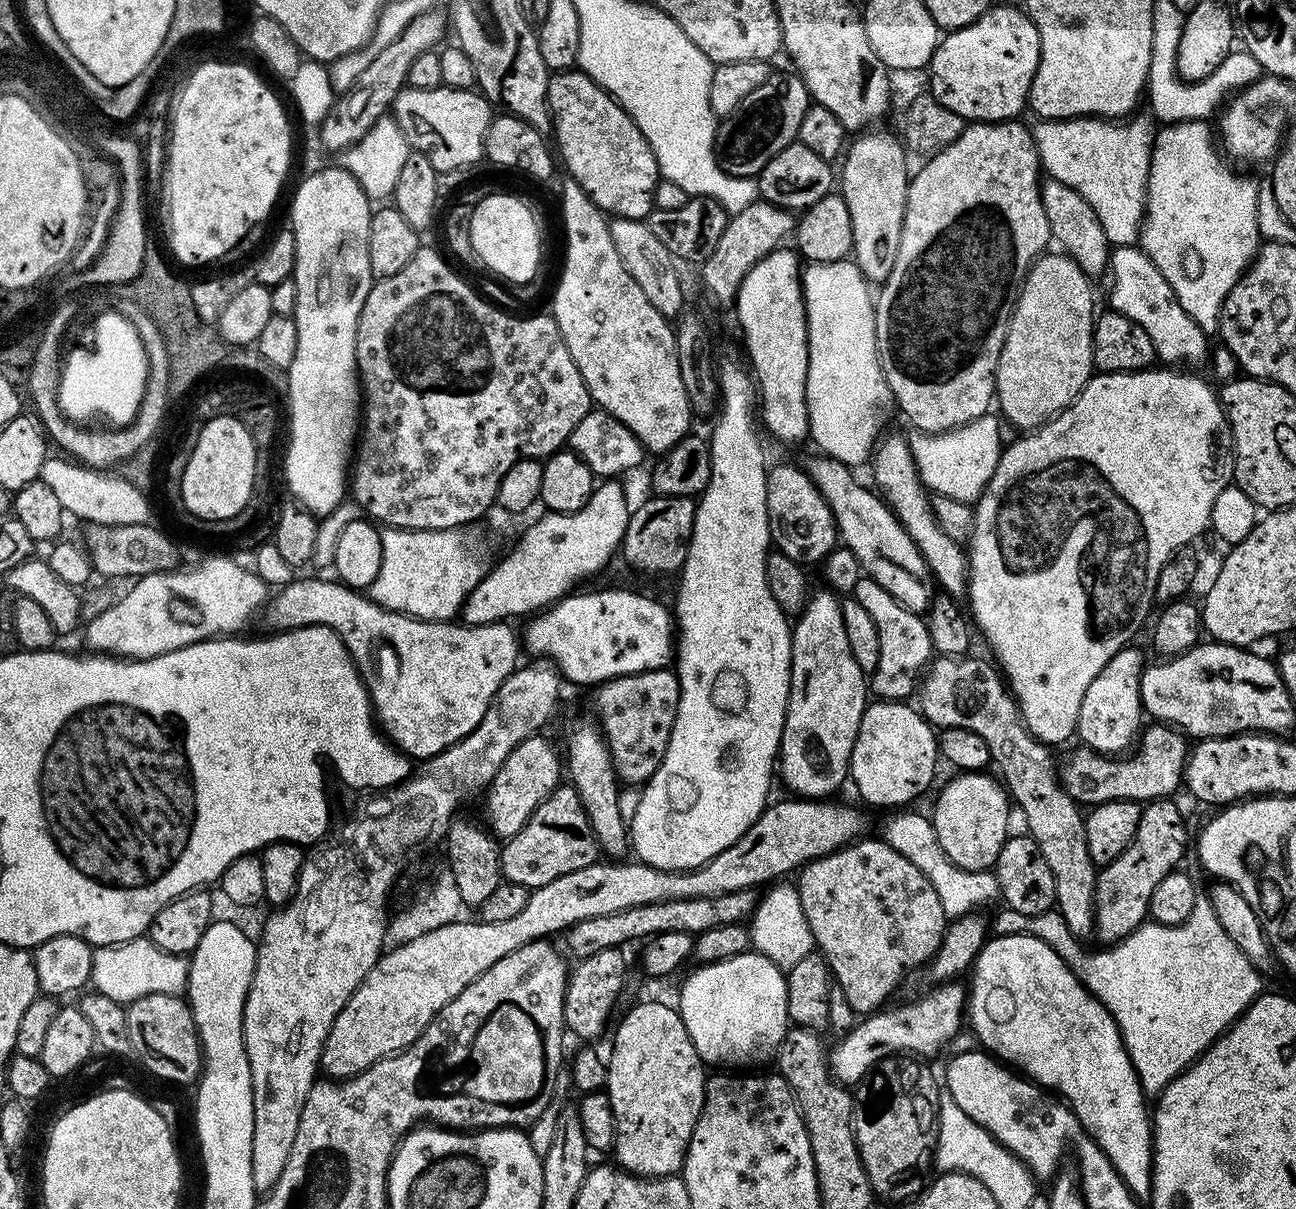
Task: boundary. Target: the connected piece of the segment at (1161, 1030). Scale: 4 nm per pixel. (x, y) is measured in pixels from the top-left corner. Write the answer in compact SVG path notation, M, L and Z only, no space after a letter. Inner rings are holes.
M1197 895L1196 904L1193 907L1193 912L1190 913L1187 920L1183 924L1164 925L1155 922L1145 922L1139 924L1136 929L1125 940L1117 940L1115 944L1105 947L1104 952L1096 952L1093 956L1087 956L1081 946L1081 941L1070 932L1070 928L1066 924L1066 919L1057 910L1043 912L1042 914L1018 914L1018 910L1010 910L1007 906L1001 907L1001 912L991 917L990 928L995 935L998 936L1033 936L1038 938L1038 942L1046 942L1046 946L1050 946L1050 950L1054 950L1054 954L1058 954L1058 958L1062 958L1062 962L1066 962L1066 966L1070 968L1077 980L1103 1004L1104 1009L1108 1011L1114 1018L1114 1022L1120 1028L1120 1033L1124 1039L1126 1050L1132 1059L1134 1070L1138 1074L1140 1084L1144 1087L1145 1093L1159 1094L1171 1082L1175 1076L1180 1075L1196 1063L1196 1059L1202 1055L1207 1048L1216 1041L1217 1038L1223 1036L1228 1031L1237 1019L1246 1011L1247 1008L1256 1000L1257 996L1261 995L1262 977L1257 972L1256 967L1250 962L1250 958L1246 958L1246 954L1242 954L1242 950L1238 950L1238 946L1234 946L1234 942L1230 939L1230 934L1226 934L1226 930L1222 930L1222 922L1218 922L1218 914L1214 914L1214 906L1208 901L1207 895Z

